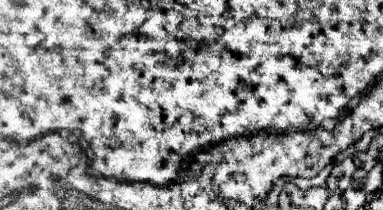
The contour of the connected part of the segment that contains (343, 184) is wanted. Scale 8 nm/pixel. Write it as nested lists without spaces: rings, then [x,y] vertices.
[[[347,157],[342,162],[337,162],[326,182],[326,188],[340,189],[343,192],[352,187],[353,174],[357,168],[358,166],[352,157]]]

